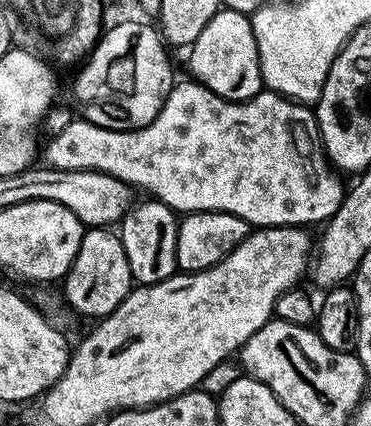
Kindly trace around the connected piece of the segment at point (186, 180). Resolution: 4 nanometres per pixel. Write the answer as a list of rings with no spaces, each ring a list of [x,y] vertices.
[[[189,81],[190,83],[175,82],[172,90],[168,93],[168,97],[164,101],[164,105],[160,109],[160,113],[156,113],[156,117],[148,125],[144,125],[140,129],[132,129],[131,131],[117,131],[116,129],[104,129],[100,125],[90,123],[87,119],[81,117],[71,118],[68,125],[64,125],[64,129],[60,129],[58,135],[49,136],[48,142],[45,144],[44,155],[46,151],[45,166],[55,167],[56,169],[72,169],[73,171],[99,171],[100,173],[108,173],[112,177],[116,177],[120,181],[129,183],[131,188],[138,187],[147,196],[153,197],[155,200],[162,202],[175,213],[189,213],[191,211],[223,211],[224,213],[232,213],[236,217],[240,217],[245,223],[250,224],[251,228],[259,227],[300,227],[309,228],[309,223],[325,224],[327,219],[331,219],[336,213],[336,209],[340,209],[344,198],[344,186],[338,178],[339,172],[335,170],[329,159],[326,158],[326,149],[322,146],[322,136],[318,133],[318,121],[315,112],[311,110],[307,104],[295,103],[292,99],[285,99],[283,95],[277,95],[276,92],[269,89],[263,89],[256,97],[252,97],[246,103],[233,103],[231,99],[220,97],[216,93],[212,93],[203,83],[197,81]]]

